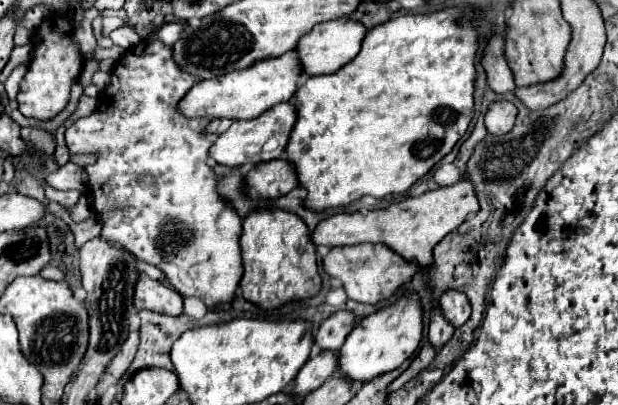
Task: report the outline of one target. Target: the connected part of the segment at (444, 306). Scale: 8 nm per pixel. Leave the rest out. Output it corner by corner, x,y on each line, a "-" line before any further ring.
447,291
441,297
441,313
457,329
467,323
469,315
471,315
471,305
469,305
467,297
463,297
463,293

